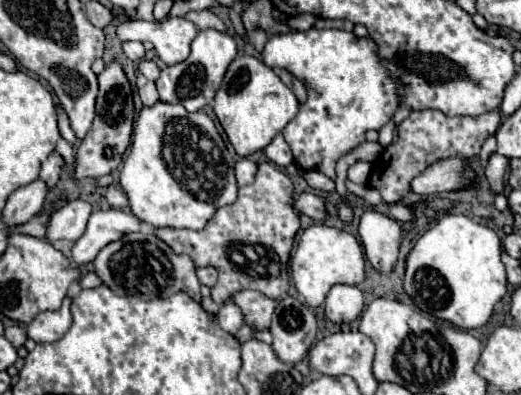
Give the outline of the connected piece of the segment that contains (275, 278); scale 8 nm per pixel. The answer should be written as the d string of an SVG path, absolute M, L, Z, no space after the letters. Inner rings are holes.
M272 162L258 164L256 180L238 188L238 200L224 206L206 224L204 230L154 230L174 252L188 254L196 266L214 266L218 270L218 284L212 288L212 300L224 304L232 294L252 288L268 298L280 298L288 292L288 258L294 236L300 230L298 212L290 206L294 198L292 180ZM256 246L256 248L246 248Z

